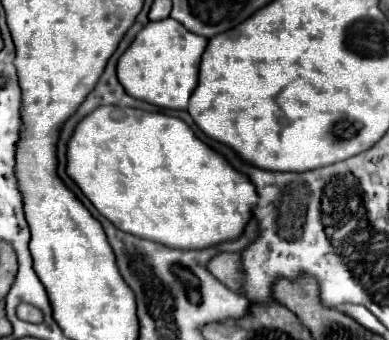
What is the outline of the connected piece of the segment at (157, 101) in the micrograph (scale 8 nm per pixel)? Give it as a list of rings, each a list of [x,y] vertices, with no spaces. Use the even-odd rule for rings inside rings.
[[[174,18],[148,22],[128,46],[128,50],[120,56],[116,74],[126,94],[132,98],[144,100],[148,104],[172,110],[186,110],[188,98],[194,92],[198,82],[198,62],[202,50],[206,48],[206,38],[198,34],[190,34],[182,24],[174,22]]]

